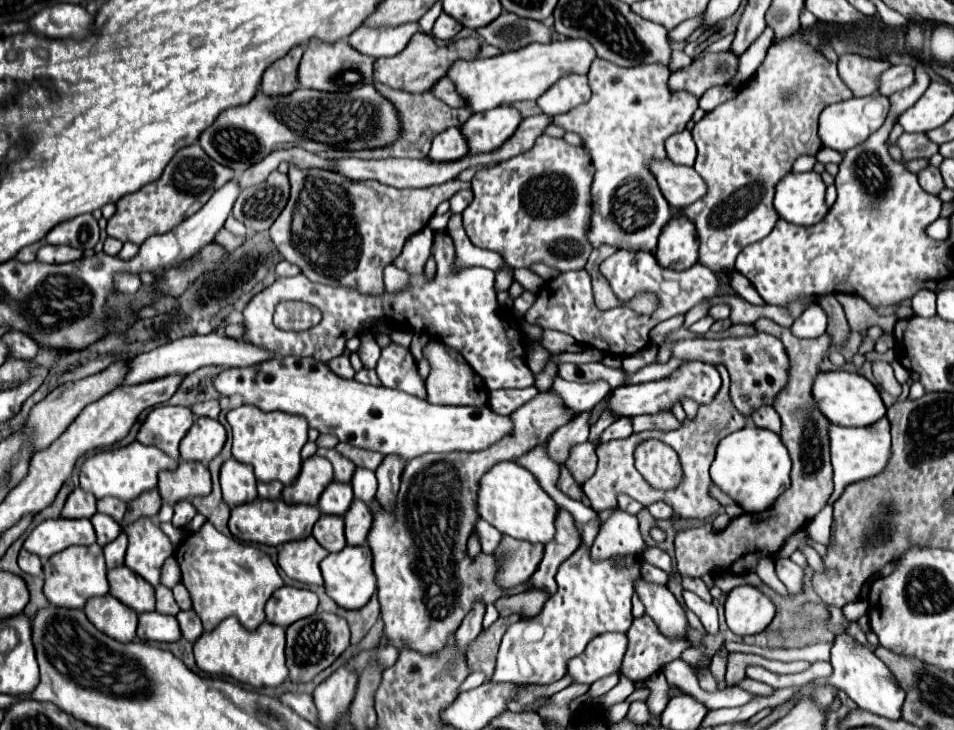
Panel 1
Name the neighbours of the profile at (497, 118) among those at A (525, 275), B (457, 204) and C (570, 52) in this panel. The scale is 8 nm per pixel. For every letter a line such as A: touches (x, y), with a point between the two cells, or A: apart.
A: apart
B: apart
C: touches (492, 108)

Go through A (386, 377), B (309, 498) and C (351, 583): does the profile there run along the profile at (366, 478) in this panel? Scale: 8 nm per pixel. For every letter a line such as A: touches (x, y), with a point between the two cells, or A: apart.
A: apart
B: apart
C: apart

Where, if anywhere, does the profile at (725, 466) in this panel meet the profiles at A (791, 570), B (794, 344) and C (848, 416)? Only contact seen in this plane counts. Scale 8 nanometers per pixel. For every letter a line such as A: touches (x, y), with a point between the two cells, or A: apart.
A: apart
B: touches (789, 476)
C: apart

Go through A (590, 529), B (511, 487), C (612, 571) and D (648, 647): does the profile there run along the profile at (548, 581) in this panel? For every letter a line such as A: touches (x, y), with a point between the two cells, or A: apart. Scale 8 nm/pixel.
A: touches (581, 536)
B: touches (554, 527)
C: touches (559, 567)
D: apart

